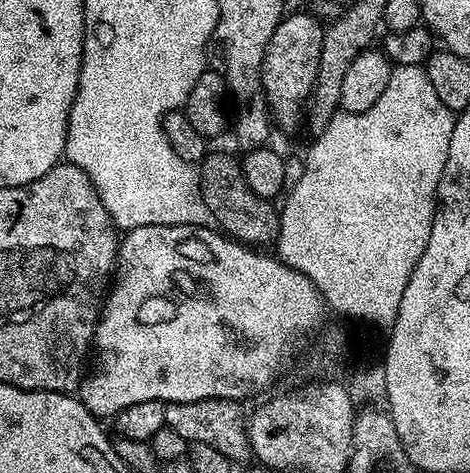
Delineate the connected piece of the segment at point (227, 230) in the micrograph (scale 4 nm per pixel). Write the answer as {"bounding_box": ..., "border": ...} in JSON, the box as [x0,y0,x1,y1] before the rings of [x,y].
{"bounding_box":[199,153,279,248],"border":[[[206,153],[205,159],[199,163],[203,204],[211,208],[211,216],[215,216],[217,226],[228,237],[250,247],[265,248],[265,245],[276,243],[279,232],[279,210],[270,199],[255,196],[251,188],[247,188],[247,180],[241,171],[241,163],[229,154]]]}

